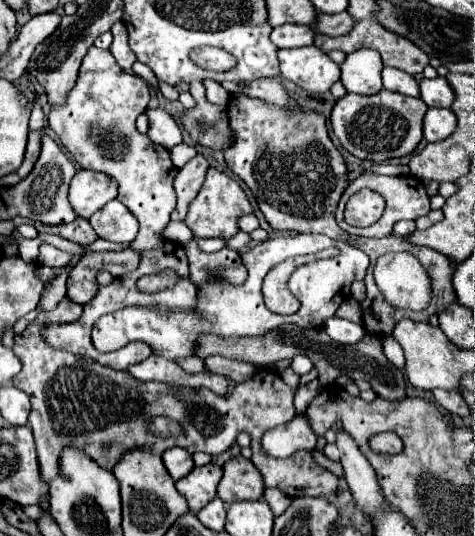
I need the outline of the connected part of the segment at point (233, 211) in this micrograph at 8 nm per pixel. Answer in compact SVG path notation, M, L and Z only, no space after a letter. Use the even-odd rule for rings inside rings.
M208 168L206 180L202 184L202 190L198 196L192 200L188 216L186 216L186 226L194 232L198 238L232 238L238 232L236 220L244 214L252 214L252 204L248 202L244 190L240 184L230 178L224 172L218 172L216 168Z

